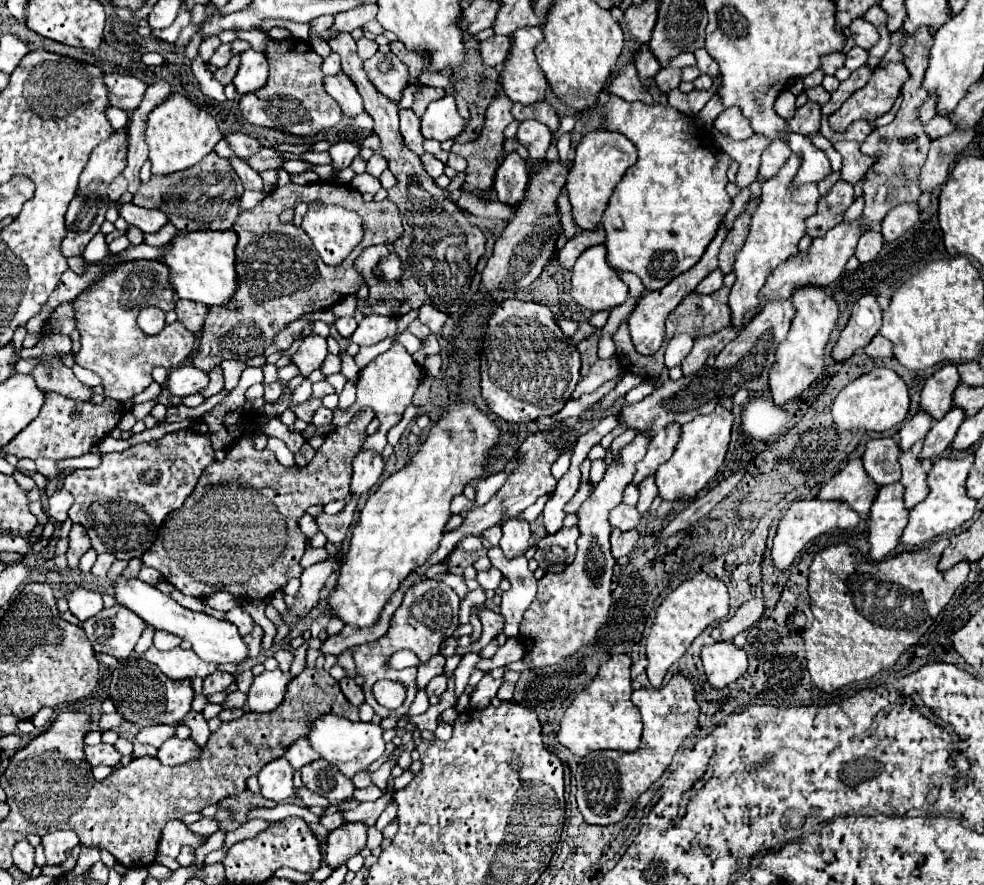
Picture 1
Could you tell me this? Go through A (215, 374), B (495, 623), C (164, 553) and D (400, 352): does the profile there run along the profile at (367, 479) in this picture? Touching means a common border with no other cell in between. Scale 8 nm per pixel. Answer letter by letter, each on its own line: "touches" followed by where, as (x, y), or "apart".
A: apart
B: apart
C: touches (352, 469)
D: touches (372, 448)

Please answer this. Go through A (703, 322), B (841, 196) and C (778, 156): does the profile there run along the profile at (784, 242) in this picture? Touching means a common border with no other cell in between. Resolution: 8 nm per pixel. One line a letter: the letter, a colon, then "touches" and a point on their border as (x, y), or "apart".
A: touches (729, 306)
B: touches (810, 215)
C: touches (780, 169)

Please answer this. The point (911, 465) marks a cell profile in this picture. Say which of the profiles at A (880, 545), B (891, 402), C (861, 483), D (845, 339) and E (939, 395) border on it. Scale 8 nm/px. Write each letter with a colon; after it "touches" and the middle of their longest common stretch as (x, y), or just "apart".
A: touches (903, 495)
B: apart
C: apart
D: apart
E: apart

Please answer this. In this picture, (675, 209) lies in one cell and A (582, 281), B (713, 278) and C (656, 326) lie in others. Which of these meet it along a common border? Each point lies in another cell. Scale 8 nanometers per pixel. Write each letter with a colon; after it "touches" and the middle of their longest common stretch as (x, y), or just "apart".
A: touches (606, 259)
B: apart
C: touches (692, 265)

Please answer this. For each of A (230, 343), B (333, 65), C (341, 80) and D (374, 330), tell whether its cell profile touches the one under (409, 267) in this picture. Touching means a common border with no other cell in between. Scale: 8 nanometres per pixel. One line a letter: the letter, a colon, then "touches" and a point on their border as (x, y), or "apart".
A: touches (400, 218)
B: touches (339, 58)
C: touches (355, 87)
D: touches (379, 314)

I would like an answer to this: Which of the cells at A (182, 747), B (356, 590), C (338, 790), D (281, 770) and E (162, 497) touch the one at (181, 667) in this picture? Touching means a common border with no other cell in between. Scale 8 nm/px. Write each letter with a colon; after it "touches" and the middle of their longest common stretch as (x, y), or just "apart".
A: apart
B: apart
C: apart
D: apart
E: apart

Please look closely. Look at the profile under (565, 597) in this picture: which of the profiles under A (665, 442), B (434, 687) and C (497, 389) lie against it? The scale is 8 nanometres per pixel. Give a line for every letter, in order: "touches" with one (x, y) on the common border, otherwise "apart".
A: touches (640, 459)
B: apart
C: apart

